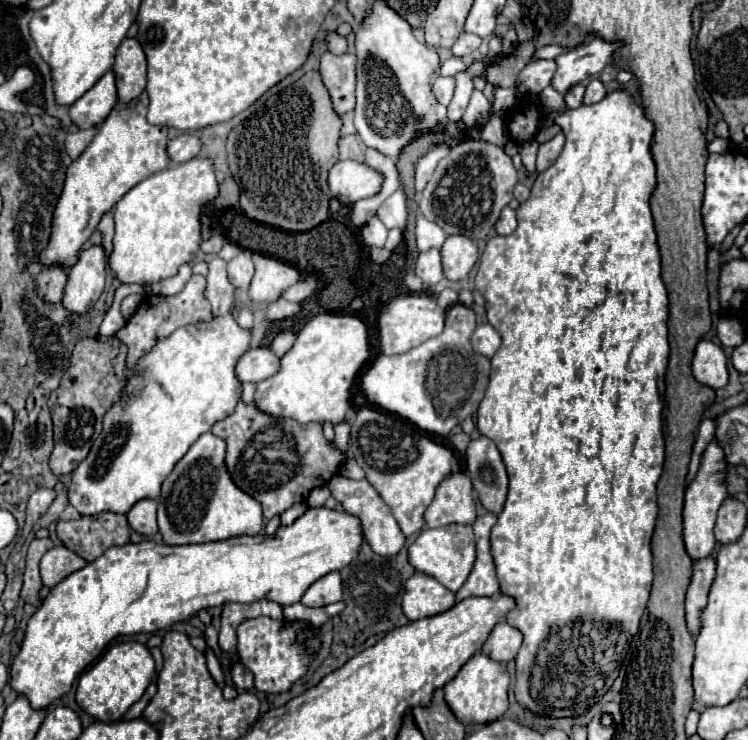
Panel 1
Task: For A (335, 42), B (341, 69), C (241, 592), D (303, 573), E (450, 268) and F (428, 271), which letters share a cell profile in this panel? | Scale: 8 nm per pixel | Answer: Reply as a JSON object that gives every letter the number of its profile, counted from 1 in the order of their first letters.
{"A":1,"B":2,"C":3,"D":3,"E":4,"F":5}

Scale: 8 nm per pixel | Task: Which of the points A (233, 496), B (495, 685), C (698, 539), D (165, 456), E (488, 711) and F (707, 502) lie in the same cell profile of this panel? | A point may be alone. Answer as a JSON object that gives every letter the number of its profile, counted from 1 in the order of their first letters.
{"A":1,"B":2,"C":3,"D":4,"E":2,"F":3}

